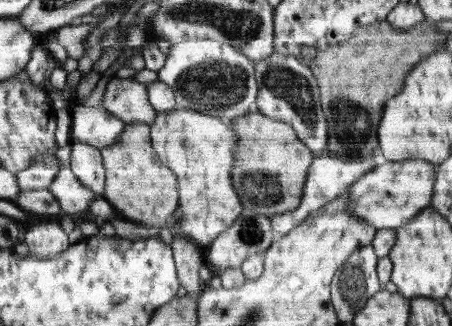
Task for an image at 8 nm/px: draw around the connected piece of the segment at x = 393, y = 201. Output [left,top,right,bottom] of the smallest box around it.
[351,158,436,231]

